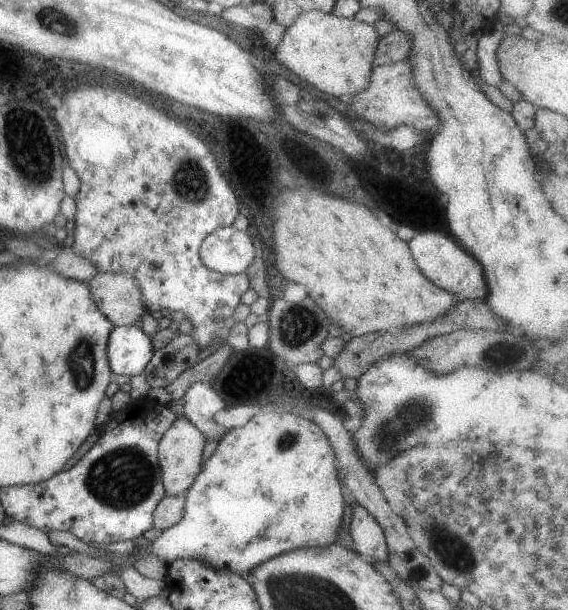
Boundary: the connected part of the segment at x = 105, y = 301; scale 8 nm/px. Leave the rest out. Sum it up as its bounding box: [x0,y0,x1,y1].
[85,272,146,326]

